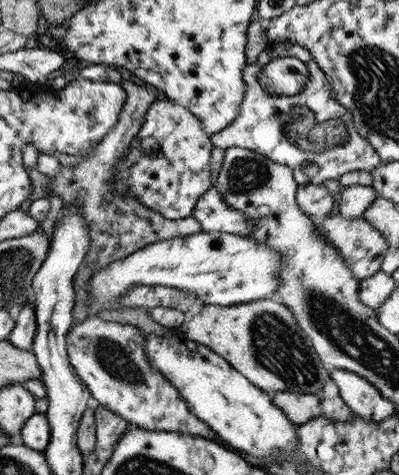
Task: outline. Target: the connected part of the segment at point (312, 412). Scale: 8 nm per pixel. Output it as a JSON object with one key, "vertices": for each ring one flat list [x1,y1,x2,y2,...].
{"vertices":[[288,390,276,392,272,398,272,402,286,417,295,425,308,422,310,419,322,415,322,407,320,407,320,394,294,394]]}

